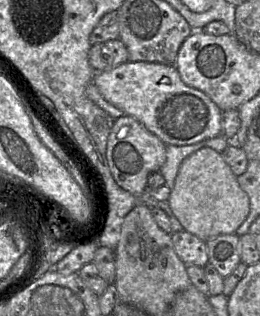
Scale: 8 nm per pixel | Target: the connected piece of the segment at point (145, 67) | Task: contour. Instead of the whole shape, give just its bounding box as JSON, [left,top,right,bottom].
[92,61,222,145]

